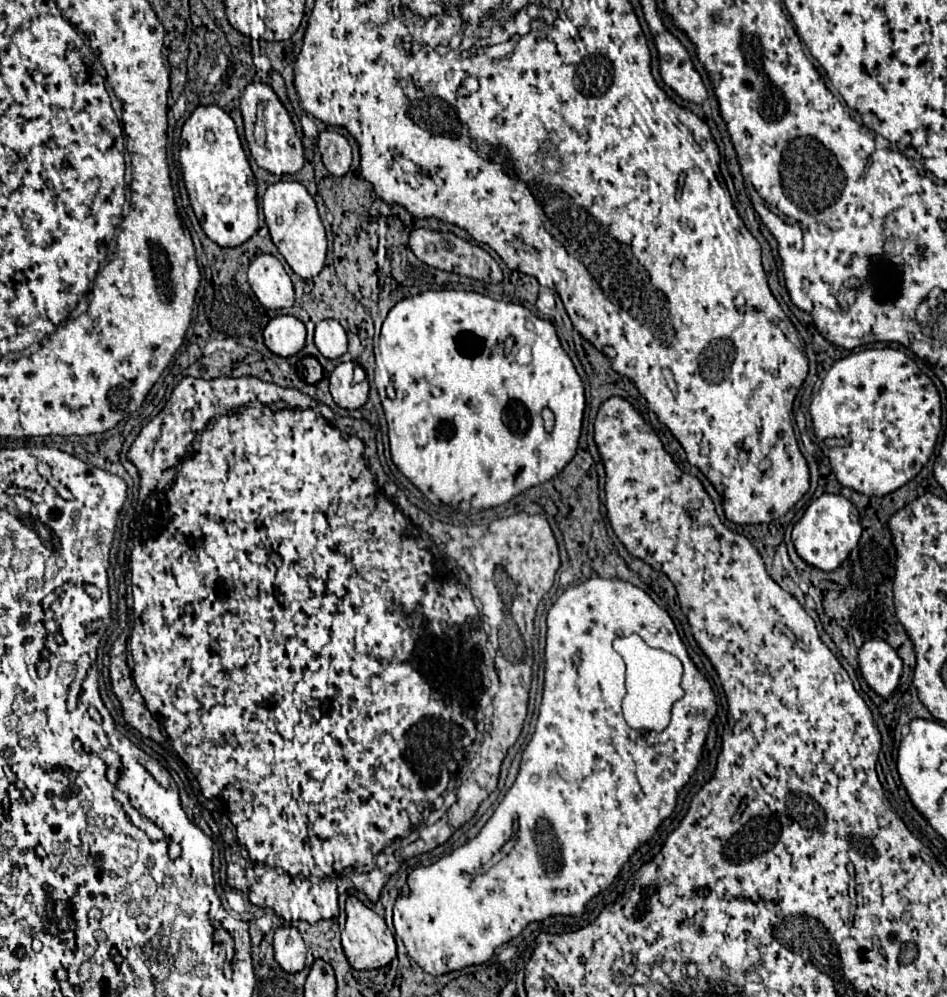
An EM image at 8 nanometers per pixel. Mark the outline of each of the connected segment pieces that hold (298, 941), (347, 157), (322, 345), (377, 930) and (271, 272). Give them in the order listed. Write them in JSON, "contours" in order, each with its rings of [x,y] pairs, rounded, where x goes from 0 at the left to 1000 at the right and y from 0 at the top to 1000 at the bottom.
{"contours":[[[[301,929],[290,933],[290,963],[301,975],[318,975],[322,971],[324,949],[312,929]]],[[[339,132],[337,134],[337,150],[341,156],[341,164],[352,177],[364,177],[371,169],[371,146],[356,132]]],[[[341,321],[333,327],[333,345],[343,359],[354,361],[366,353],[366,335],[356,321]]],[[[375,899],[366,901],[364,915],[366,915],[366,927],[360,935],[360,943],[362,943],[362,953],[364,953],[369,967],[375,973],[396,973],[396,971],[409,969],[417,961],[419,951],[417,951],[417,941],[411,935],[407,923],[400,917],[396,917],[394,913],[390,913]]],[[[276,255],[263,267],[263,285],[271,299],[278,299],[278,307],[284,311],[307,309],[312,301],[309,283],[299,265],[286,257]]]]}

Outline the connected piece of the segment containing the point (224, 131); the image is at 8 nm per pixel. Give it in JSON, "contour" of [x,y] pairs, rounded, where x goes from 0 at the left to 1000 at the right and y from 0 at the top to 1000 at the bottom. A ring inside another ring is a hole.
{"contour":[[[227,104],[221,106],[208,106],[202,118],[193,124],[191,130],[191,150],[189,150],[189,164],[193,173],[195,189],[200,193],[202,207],[206,211],[206,217],[214,229],[214,233],[229,243],[231,247],[254,247],[259,241],[263,241],[273,230],[271,185],[261,160],[261,154],[254,146],[250,128],[246,118],[233,110]],[[224,132],[227,142],[219,142],[216,134]]]}

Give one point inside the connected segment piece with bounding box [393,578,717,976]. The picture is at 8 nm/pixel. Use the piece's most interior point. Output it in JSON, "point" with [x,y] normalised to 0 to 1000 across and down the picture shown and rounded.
{"point":[623,792]}

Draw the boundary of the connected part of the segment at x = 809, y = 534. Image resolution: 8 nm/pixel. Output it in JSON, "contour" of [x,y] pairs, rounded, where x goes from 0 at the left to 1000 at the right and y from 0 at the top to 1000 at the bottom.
{"contour":[[[869,495],[863,502],[859,502],[856,508],[850,512],[848,520],[839,526],[835,536],[842,556],[852,566],[856,566],[869,574],[882,572],[897,558],[897,554],[905,549],[908,540],[907,514],[888,495]]]}

